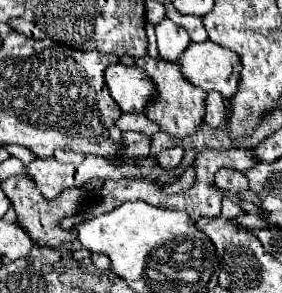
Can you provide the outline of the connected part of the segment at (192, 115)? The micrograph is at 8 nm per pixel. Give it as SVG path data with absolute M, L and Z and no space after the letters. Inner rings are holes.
M147 55L147 57L137 59L137 65L141 69L147 69L147 73L151 73L151 77L155 77L155 85L159 85L159 101L155 101L155 105L149 105L145 109L145 115L151 121L155 121L161 127L161 131L165 131L169 137L183 139L183 137L197 133L197 129L205 117L207 93L203 93L203 89L195 89L193 85L187 85L187 81L183 81L183 75L179 73L177 63L163 63L163 61L151 59Z

